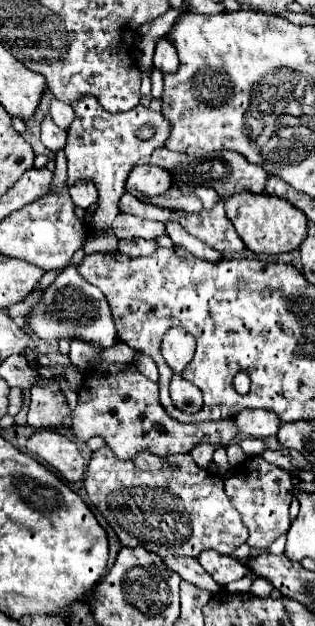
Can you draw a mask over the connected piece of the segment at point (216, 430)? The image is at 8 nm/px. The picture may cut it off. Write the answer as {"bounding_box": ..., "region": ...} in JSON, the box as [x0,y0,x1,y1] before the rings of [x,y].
{"bounding_box":[73,359,237,461],"region":[[[105,359],[99,361],[95,377],[103,381],[83,381],[79,389],[79,403],[73,411],[73,435],[79,441],[87,441],[95,435],[111,447],[121,461],[133,461],[139,451],[153,451],[153,455],[189,453],[199,443],[221,443],[229,445],[237,437],[233,419],[209,421],[209,423],[179,423],[171,419],[159,403],[157,383],[147,379],[133,365],[109,365]]]}

